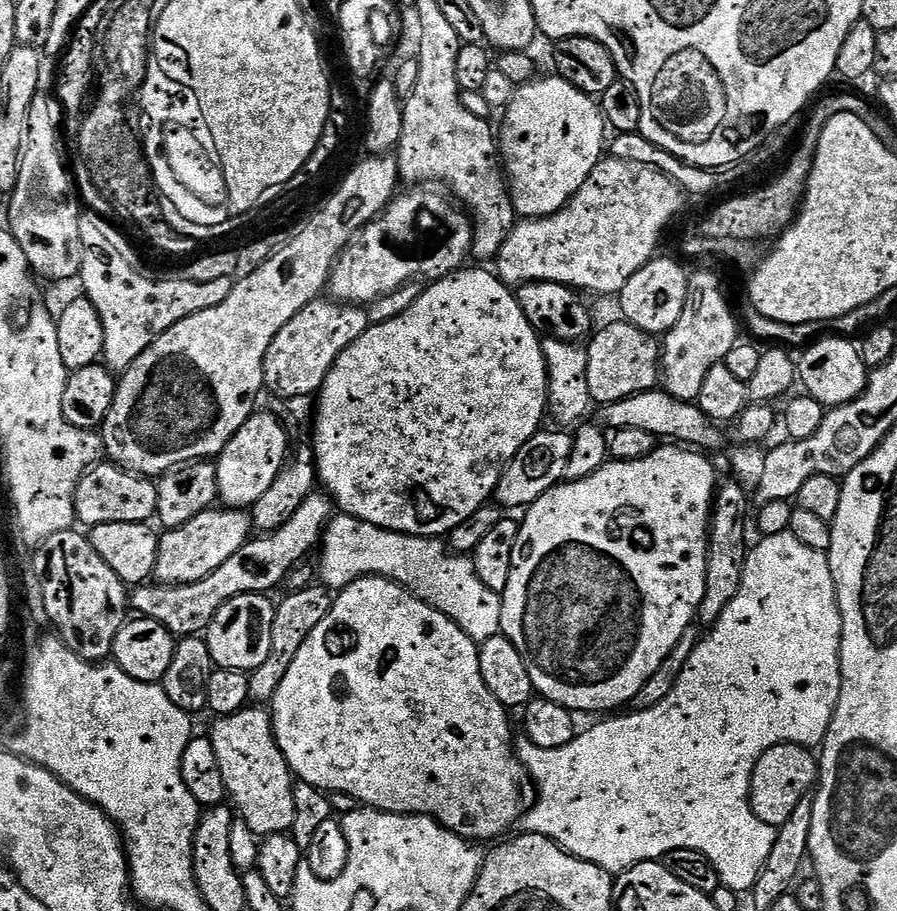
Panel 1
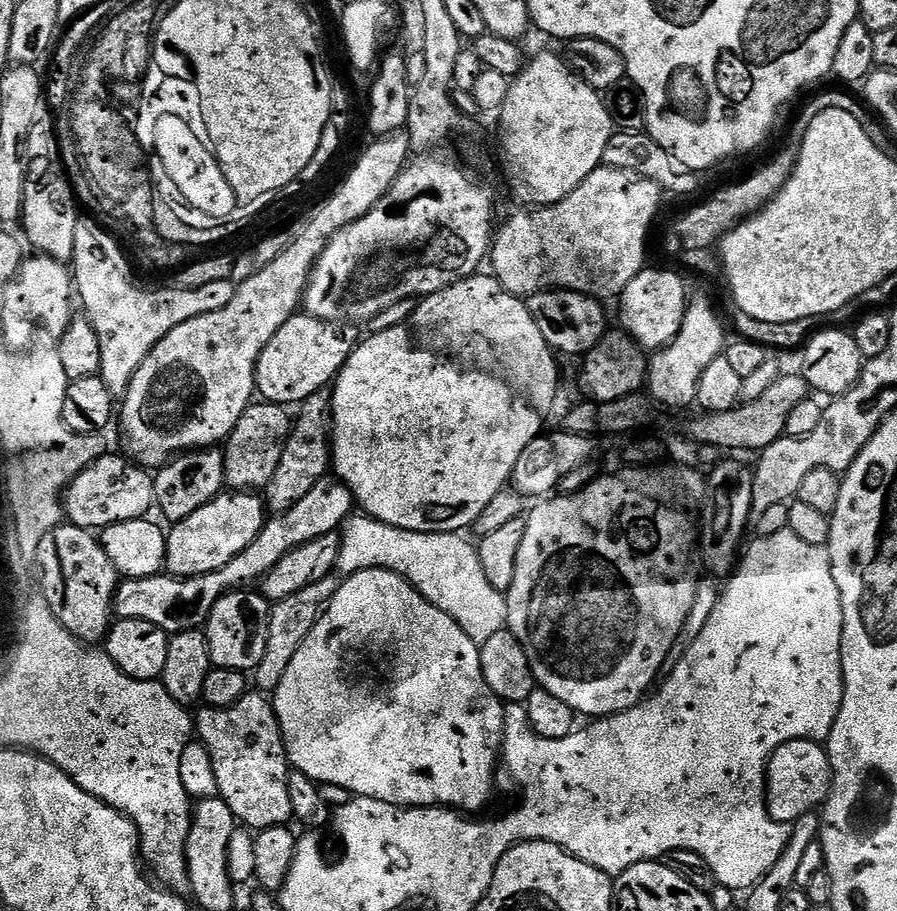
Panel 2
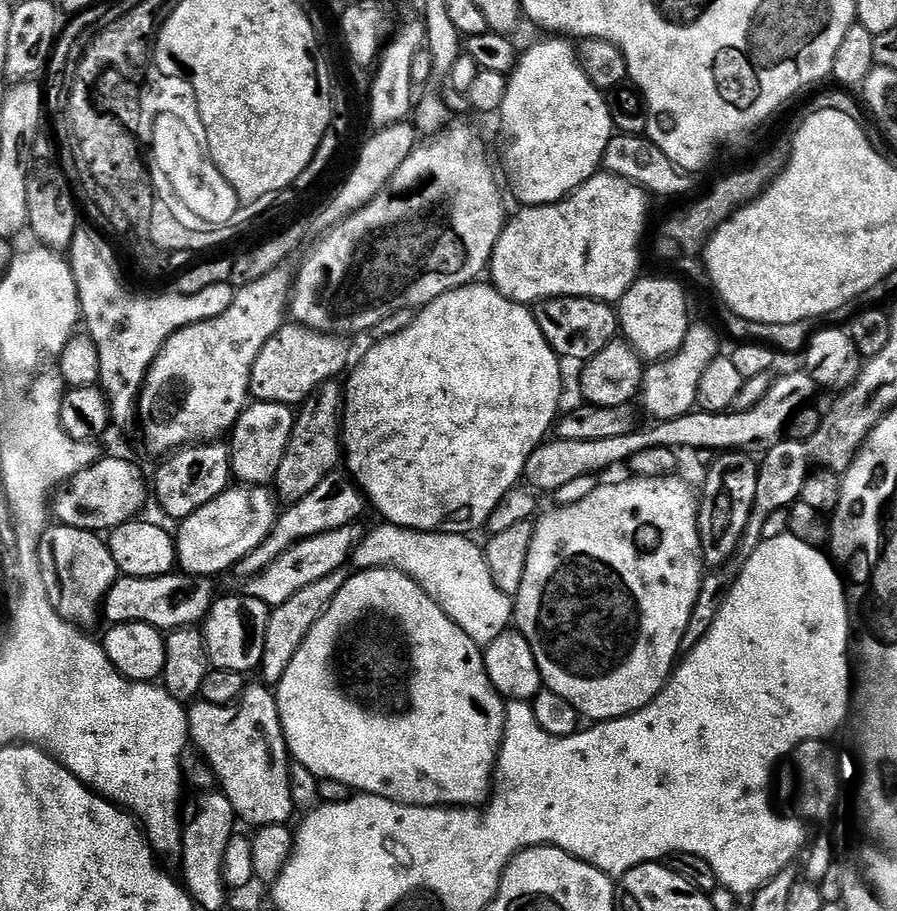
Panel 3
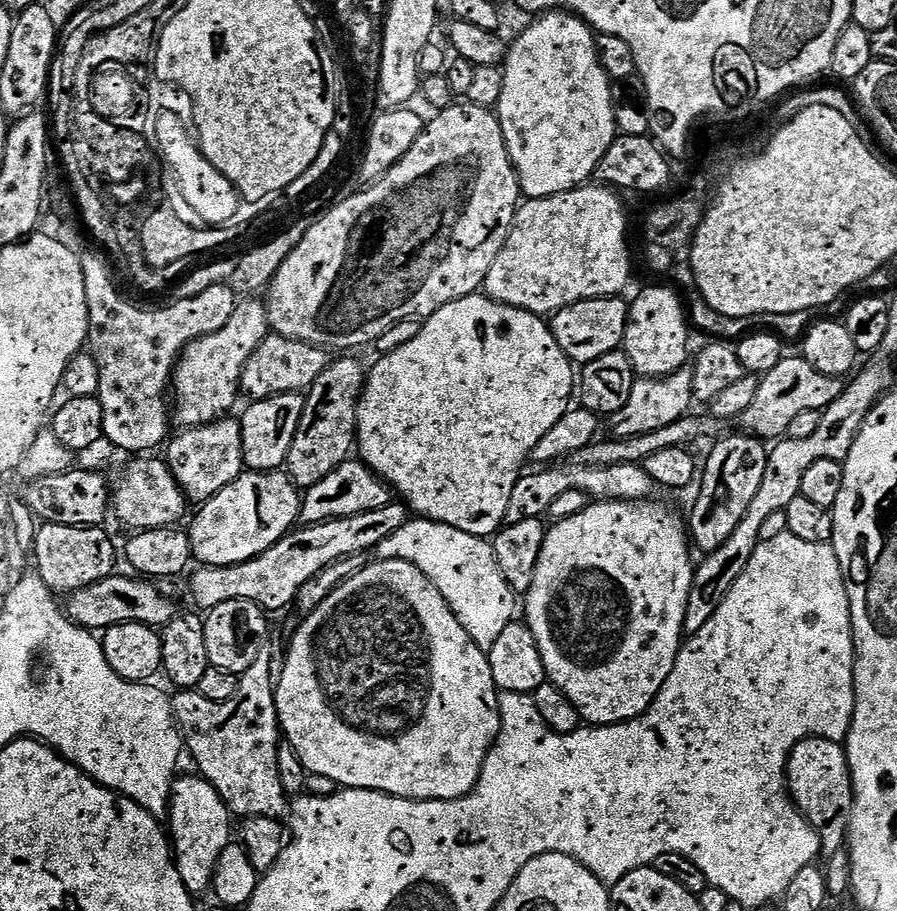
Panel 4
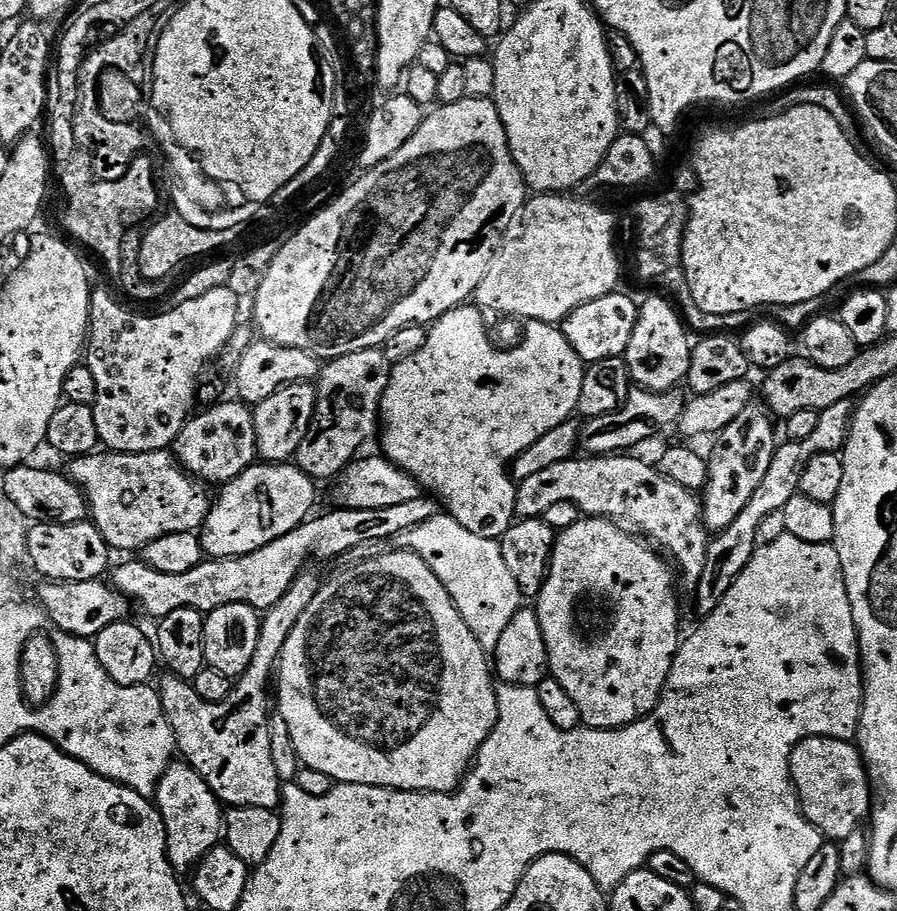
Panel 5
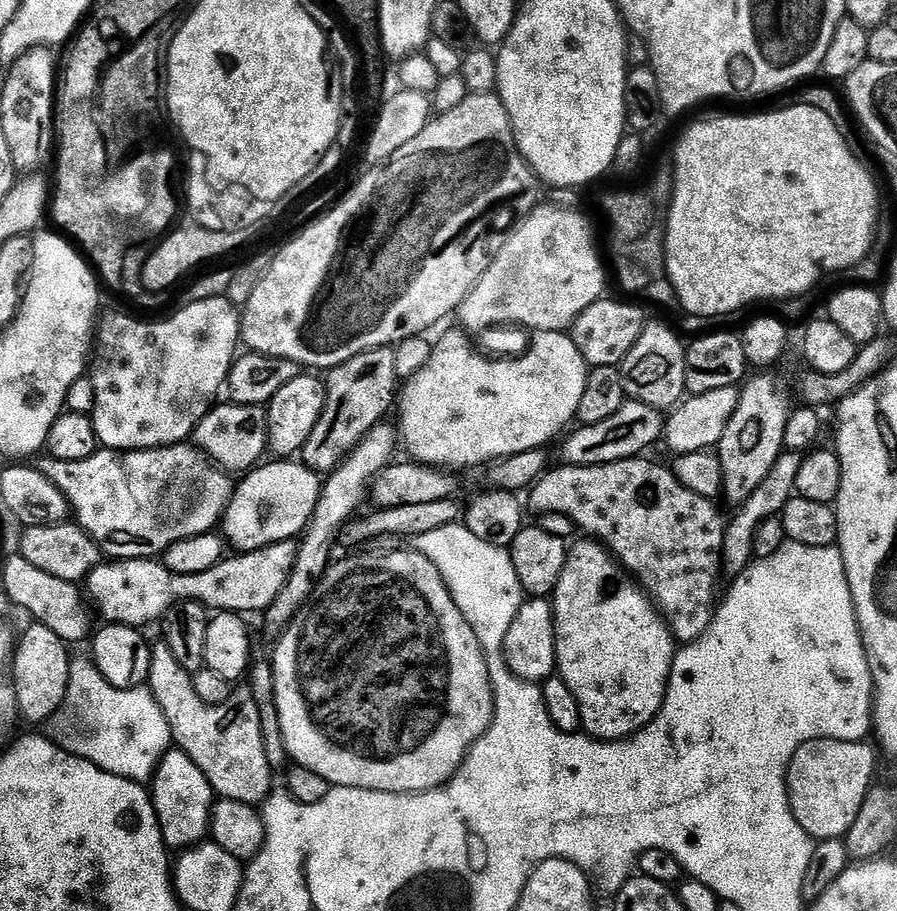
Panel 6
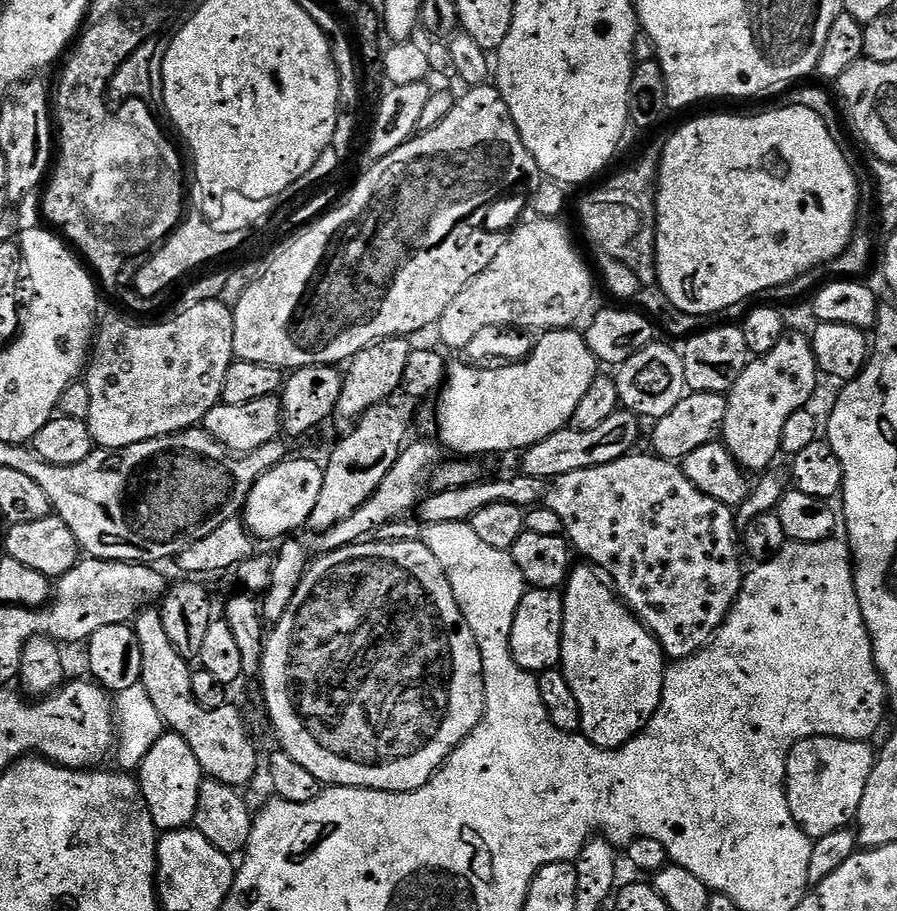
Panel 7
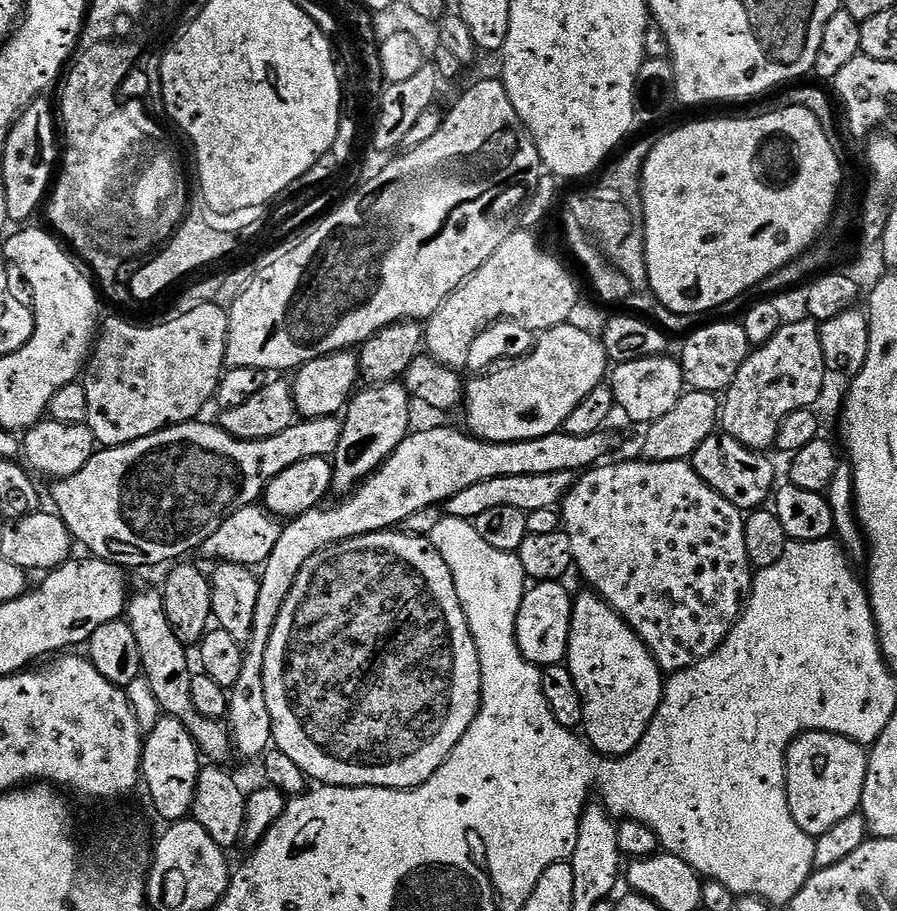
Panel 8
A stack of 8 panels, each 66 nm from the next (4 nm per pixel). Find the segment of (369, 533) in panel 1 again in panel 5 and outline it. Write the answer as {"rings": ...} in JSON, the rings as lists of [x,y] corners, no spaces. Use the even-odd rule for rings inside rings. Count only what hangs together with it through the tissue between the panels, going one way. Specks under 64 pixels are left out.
{"rings":[[[438,514],[397,536],[394,544],[397,549],[418,554],[418,558],[434,570],[438,582],[446,586],[446,594],[450,594],[458,614],[462,614],[466,626],[470,626],[474,638],[478,638],[485,652],[495,653],[502,630],[506,630],[510,618],[514,618],[522,606],[518,582],[514,582],[510,570],[506,570],[500,541],[478,538],[478,534],[470,534],[470,530],[453,516]]]}

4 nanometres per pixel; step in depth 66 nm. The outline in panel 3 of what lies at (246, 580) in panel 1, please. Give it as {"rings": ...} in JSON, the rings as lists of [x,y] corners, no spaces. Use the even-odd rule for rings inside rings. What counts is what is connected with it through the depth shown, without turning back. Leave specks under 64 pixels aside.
{"rings":[[[335,470],[328,476],[324,476],[310,494],[296,503],[289,503],[286,508],[288,509],[285,512],[283,509],[277,515],[276,524],[267,538],[240,561],[238,568],[239,571],[244,571],[245,577],[257,576],[263,568],[270,566],[270,562],[274,562],[274,558],[281,556],[286,549],[300,540],[355,525],[356,519],[363,514],[364,508],[366,509],[366,497],[347,471]],[[169,574],[167,576],[155,576],[154,578],[134,578],[133,576],[121,575],[110,586],[110,590],[104,595],[102,601],[102,616],[108,619],[109,625],[133,624],[142,622],[161,630],[171,630],[174,628],[191,628],[199,625],[207,617],[209,608],[214,603],[212,588],[209,577],[190,576],[187,574]]]}

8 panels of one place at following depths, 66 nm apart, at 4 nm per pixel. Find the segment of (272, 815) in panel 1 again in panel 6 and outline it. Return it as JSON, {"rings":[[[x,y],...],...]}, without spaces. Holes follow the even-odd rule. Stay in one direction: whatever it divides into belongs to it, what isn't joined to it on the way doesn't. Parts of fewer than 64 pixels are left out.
{"rings":[[[388,422],[374,425],[351,453],[341,461],[331,472],[327,473],[323,481],[318,506],[314,510],[312,520],[304,529],[298,540],[296,549],[296,561],[292,567],[288,581],[282,586],[282,594],[274,598],[274,602],[262,614],[264,620],[264,632],[271,638],[278,638],[288,627],[288,623],[298,614],[298,610],[312,596],[316,589],[316,583],[324,576],[324,570],[328,567],[332,556],[332,543],[336,540],[336,534],[343,531],[349,523],[361,511],[364,500],[369,499],[372,479],[389,464],[393,463],[397,448],[398,432]],[[162,642],[151,645],[150,674],[146,686],[154,694],[158,706],[162,706],[162,714],[166,714],[166,722],[172,731],[172,739],[175,747],[185,752],[191,760],[206,774],[213,793],[217,797],[234,802],[246,802],[253,806],[263,805],[268,798],[268,793],[273,791],[272,777],[274,771],[267,764],[265,747],[263,746],[262,726],[259,722],[258,706],[248,690],[237,691],[226,702],[218,702],[218,706],[210,706],[194,694],[194,682],[192,673],[182,670],[178,666],[178,658],[170,654],[170,646]]]}

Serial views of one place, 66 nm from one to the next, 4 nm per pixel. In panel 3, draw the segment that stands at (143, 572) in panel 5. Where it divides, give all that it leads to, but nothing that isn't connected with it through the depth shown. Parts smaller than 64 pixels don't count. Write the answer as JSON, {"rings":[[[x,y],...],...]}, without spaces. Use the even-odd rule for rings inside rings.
{"rings":[[[349,526],[330,530],[326,534],[311,536],[305,540],[300,540],[294,546],[290,546],[270,566],[266,566],[257,576],[249,576],[243,582],[243,591],[249,596],[258,598],[263,604],[268,605],[269,609],[274,609],[282,602],[294,598],[298,590],[310,586],[310,582],[318,582],[339,568],[345,567],[349,563],[350,557],[359,544],[362,532],[359,527]]]}

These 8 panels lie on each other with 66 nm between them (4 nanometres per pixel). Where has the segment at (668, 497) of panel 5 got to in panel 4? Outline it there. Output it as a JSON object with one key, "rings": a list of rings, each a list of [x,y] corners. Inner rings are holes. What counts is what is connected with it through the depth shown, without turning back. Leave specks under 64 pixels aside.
{"rings":[[[619,464],[609,468],[595,466],[575,466],[569,472],[563,472],[560,466],[548,466],[543,470],[536,470],[533,476],[521,475],[520,480],[510,493],[510,506],[506,506],[505,524],[514,522],[526,522],[543,517],[544,511],[555,500],[560,500],[573,488],[576,492],[585,492],[597,501],[601,500],[635,500],[644,502],[649,499],[648,495],[654,491],[654,485],[650,474],[640,464]]]}

